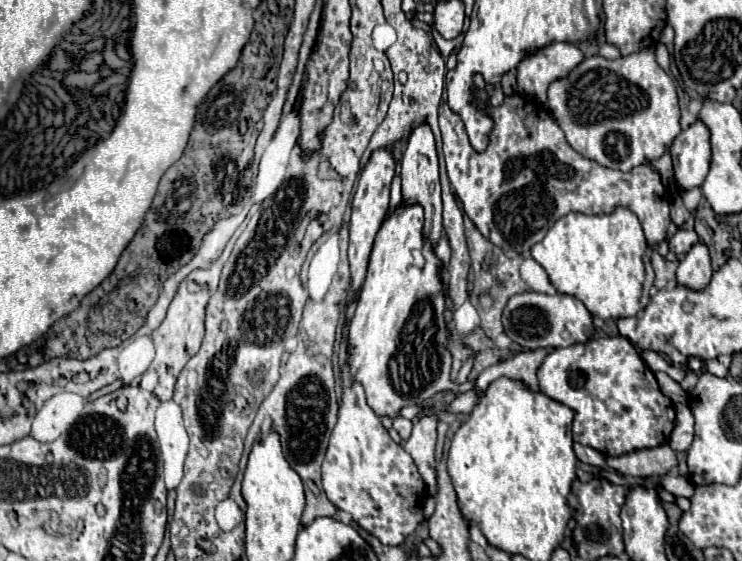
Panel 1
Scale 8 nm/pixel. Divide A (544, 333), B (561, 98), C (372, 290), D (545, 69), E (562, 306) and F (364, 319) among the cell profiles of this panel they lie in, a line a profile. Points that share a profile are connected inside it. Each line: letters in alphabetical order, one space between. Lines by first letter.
A E
B
C F
D

